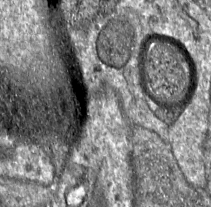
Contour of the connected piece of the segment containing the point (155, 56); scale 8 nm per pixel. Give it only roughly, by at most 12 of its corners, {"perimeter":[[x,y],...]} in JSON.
{"perimeter":[[151,41],[144,80],[164,103],[180,101],[189,82],[183,55]]}

